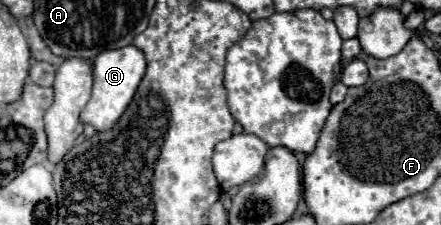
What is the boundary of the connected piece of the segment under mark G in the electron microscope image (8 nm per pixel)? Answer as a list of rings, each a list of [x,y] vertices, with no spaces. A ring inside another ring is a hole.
[[[126,45],[120,49],[104,51],[96,55],[90,63],[92,63],[92,73],[94,73],[94,89],[92,89],[92,97],[88,105],[84,107],[80,119],[84,123],[90,123],[96,131],[110,129],[120,119],[120,115],[124,113],[124,109],[128,107],[128,103],[134,97],[144,77],[144,71],[146,71],[146,57],[136,45]]]

